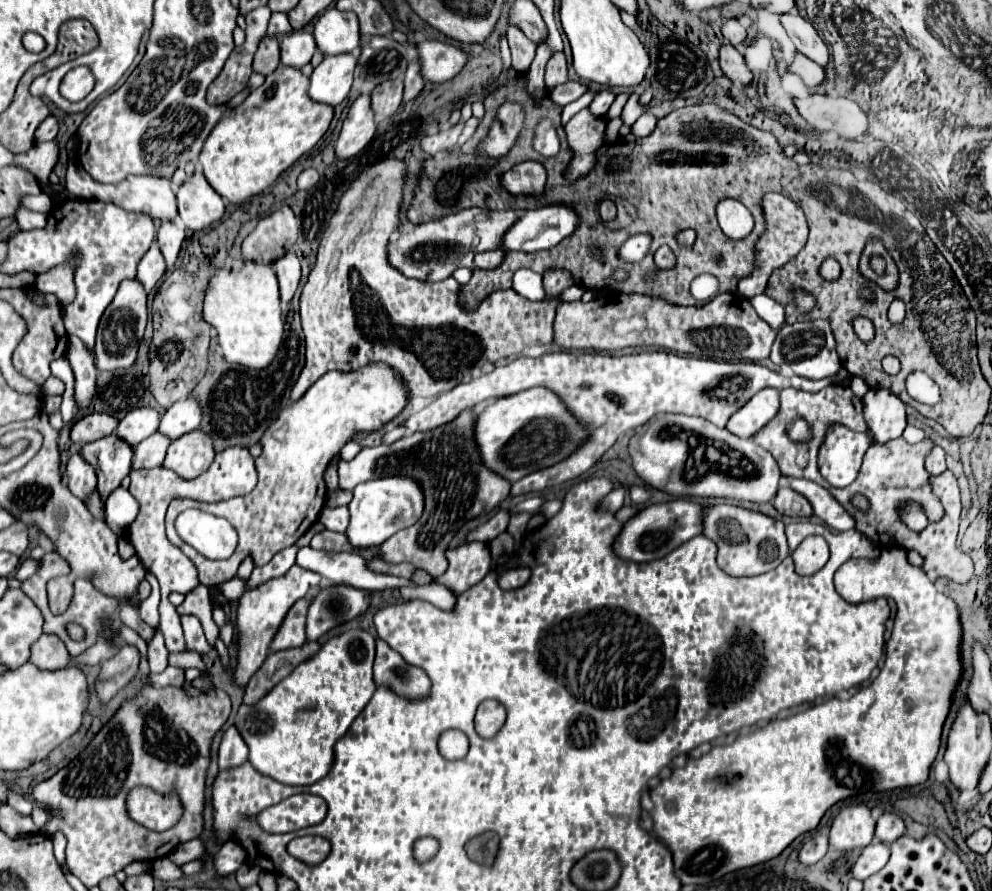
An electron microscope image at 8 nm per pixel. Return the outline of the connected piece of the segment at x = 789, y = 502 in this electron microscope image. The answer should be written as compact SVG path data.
M779 488L777 496L773 498L773 506L783 516L799 516L807 518L813 514L813 508L807 498L797 494L793 488Z

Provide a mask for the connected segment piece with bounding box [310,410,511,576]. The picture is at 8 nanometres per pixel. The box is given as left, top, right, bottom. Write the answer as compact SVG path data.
M465 410L463 414L459 414L459 418L455 418L455 422L449 422L447 426L405 436L393 444L363 448L349 462L339 458L337 472L339 472L339 488L343 490L353 490L361 482L367 482L371 478L383 478L387 474L411 474L413 478L419 478L425 490L425 512L415 526L401 530L383 544L371 546L367 550L355 550L355 546L347 544L345 532L331 532L327 529L311 538L311 548L327 550L327 552L333 550L355 552L361 554L365 560L377 558L387 564L409 562L415 568L423 568L431 576L443 574L447 566L445 552L453 536L459 532L459 528L469 520L477 518L479 514L493 512L505 500L505 494L509 494L511 488L509 482L503 482L503 478L479 466L479 454L471 450L471 432L469 432L471 422L473 422L473 414L471 410Z

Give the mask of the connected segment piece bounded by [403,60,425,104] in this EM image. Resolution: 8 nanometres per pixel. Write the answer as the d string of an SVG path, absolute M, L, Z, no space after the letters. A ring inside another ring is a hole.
M413 60L407 68L407 74L405 74L405 94L403 94L403 104L411 102L423 88L423 78L419 78L419 64Z

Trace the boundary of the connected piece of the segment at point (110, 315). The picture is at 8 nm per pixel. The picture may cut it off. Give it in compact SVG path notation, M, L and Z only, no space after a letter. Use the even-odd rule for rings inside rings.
M123 280L113 302L107 306L99 330L97 330L97 342L95 342L95 362L99 370L121 370L131 368L137 360L137 348L143 340L147 324L147 294L143 286L139 286L137 280Z

